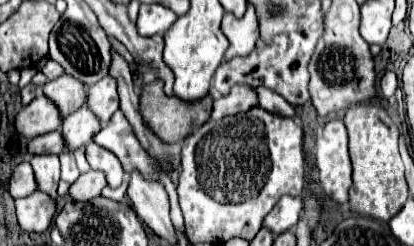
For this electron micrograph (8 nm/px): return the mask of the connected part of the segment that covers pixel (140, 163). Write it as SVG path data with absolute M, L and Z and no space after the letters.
M118 110L112 120L94 136L94 142L114 152L126 174L138 170L148 182L160 182L162 174L170 176L174 170L170 162L158 162L146 148L142 148L122 110Z

